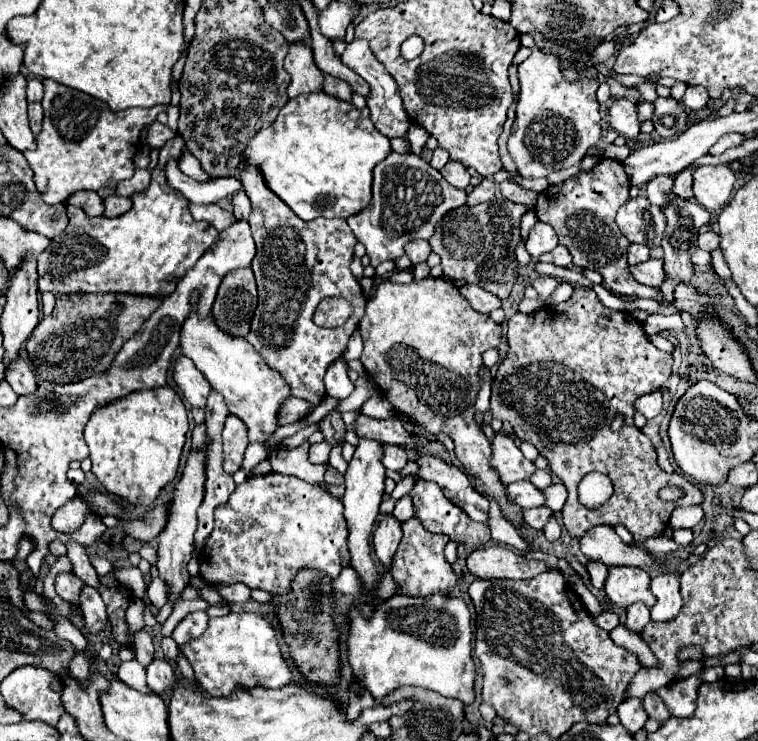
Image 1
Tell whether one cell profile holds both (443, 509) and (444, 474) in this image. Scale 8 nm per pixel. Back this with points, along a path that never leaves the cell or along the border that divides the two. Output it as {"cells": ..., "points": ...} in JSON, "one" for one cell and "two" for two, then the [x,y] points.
{"cells":"two","points":[[419,479],[437,484],[440,491],[443,491],[443,494],[453,504],[456,504],[463,512],[466,512],[471,520],[483,524],[488,523]]}

